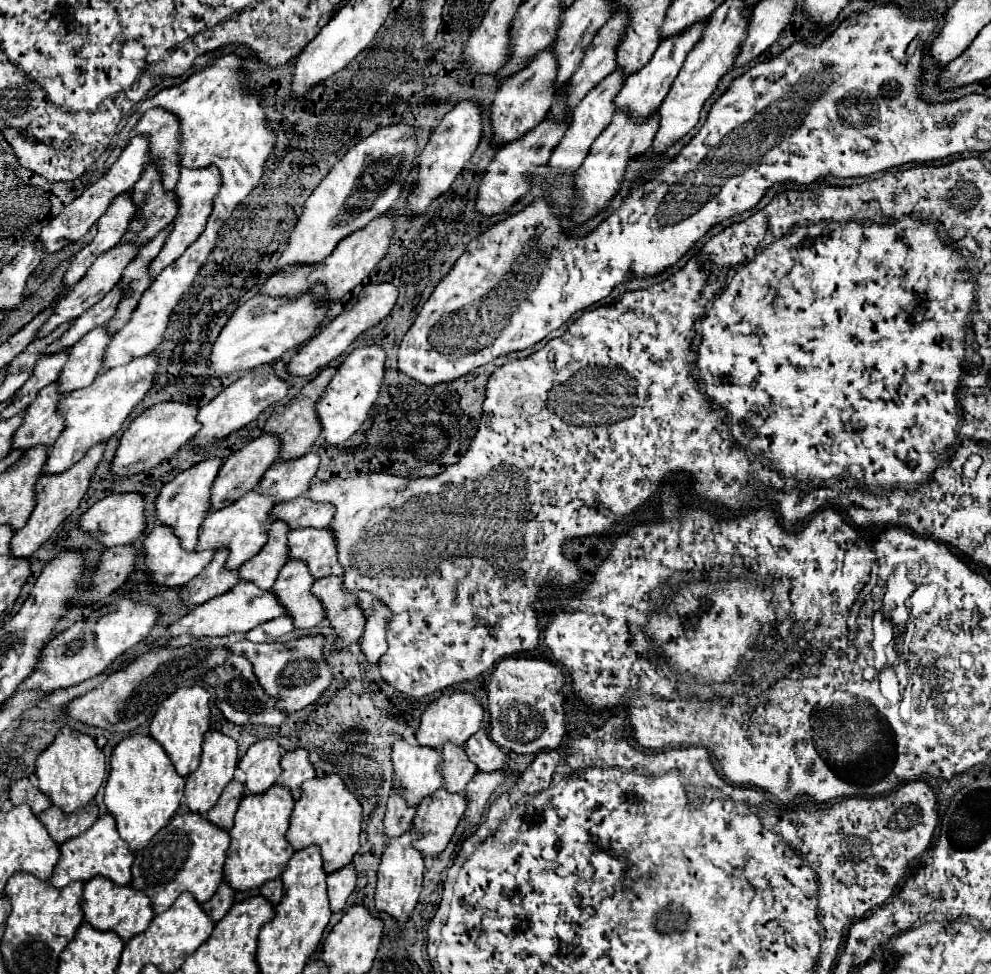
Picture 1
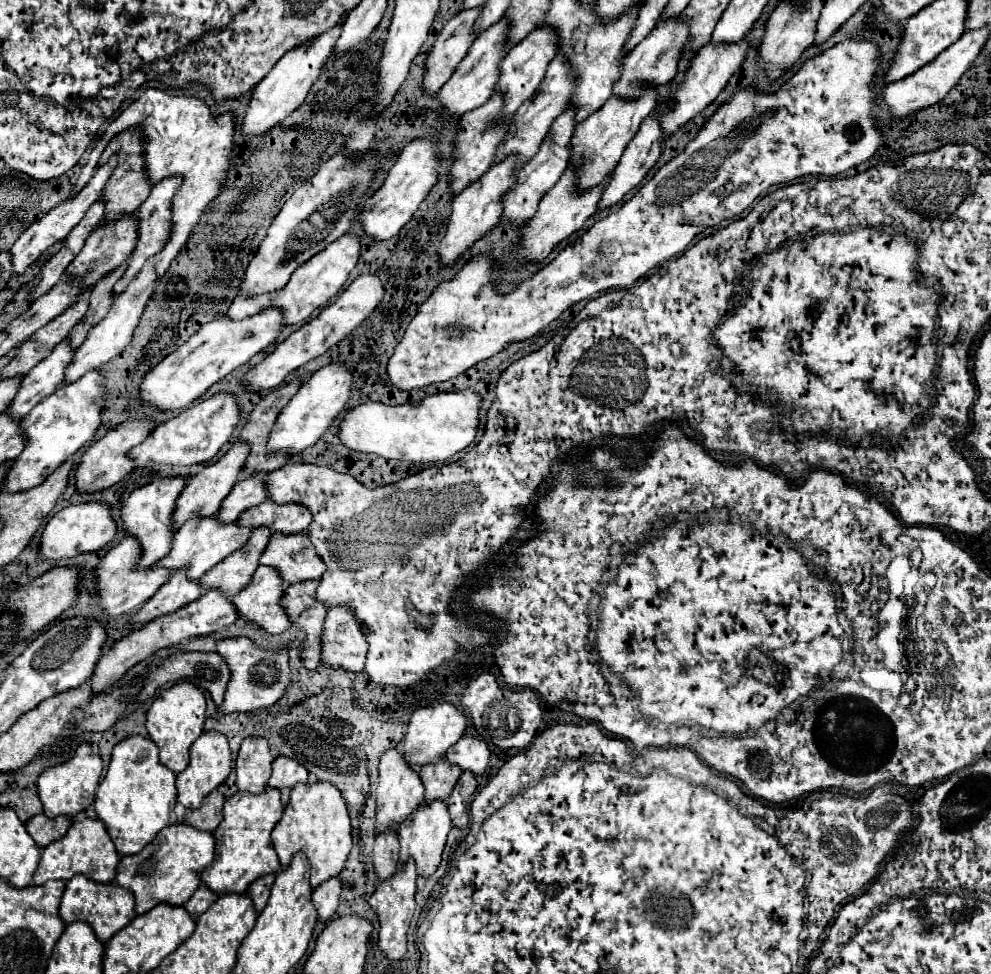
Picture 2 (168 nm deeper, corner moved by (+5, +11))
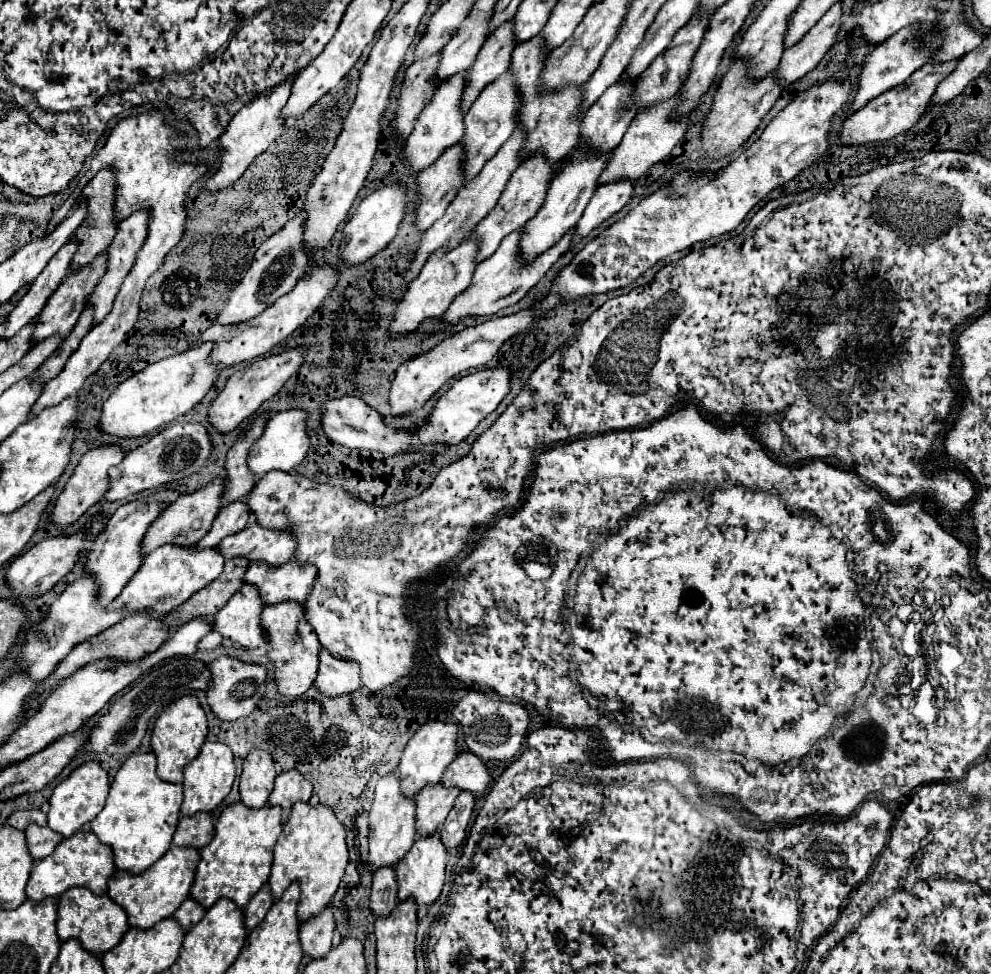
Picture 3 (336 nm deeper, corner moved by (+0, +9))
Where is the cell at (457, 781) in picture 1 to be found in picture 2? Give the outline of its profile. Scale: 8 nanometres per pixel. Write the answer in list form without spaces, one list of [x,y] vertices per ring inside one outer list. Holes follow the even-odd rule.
[[[446,759],[438,761],[438,763],[430,763],[418,769],[418,775],[422,779],[424,785],[424,803],[432,803],[432,801],[446,801],[448,795],[452,793],[458,777],[460,777],[460,769],[456,765],[450,765]]]

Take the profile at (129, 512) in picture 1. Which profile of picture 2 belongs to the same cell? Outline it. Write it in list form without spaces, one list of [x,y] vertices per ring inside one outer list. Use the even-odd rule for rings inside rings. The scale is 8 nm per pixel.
[[[80,503],[80,505],[72,505],[62,509],[60,513],[56,513],[46,529],[42,531],[42,539],[40,539],[40,553],[38,559],[40,561],[60,561],[60,559],[70,559],[78,553],[92,553],[102,549],[116,533],[116,525],[110,519],[110,507],[104,503]]]

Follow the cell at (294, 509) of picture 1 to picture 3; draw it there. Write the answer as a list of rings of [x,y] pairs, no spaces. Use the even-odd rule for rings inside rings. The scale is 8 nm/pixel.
[[[257,521],[249,527],[241,529],[235,535],[223,539],[217,547],[225,551],[225,557],[247,557],[247,559],[261,559],[269,565],[277,567],[287,563],[297,549],[297,539],[289,529],[263,529]]]

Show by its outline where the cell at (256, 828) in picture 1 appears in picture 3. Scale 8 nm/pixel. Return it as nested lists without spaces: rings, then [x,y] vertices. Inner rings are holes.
[[[239,801],[223,809],[215,821],[213,841],[201,849],[201,863],[195,873],[191,897],[205,907],[213,907],[221,897],[229,897],[239,907],[245,907],[269,879],[273,865],[273,847],[279,835],[281,807],[265,805],[261,809],[253,809]]]

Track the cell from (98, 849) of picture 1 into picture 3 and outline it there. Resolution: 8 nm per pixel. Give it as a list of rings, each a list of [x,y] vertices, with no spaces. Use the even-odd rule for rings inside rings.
[[[79,829],[71,837],[63,839],[53,855],[41,859],[37,865],[33,865],[29,883],[27,883],[27,897],[41,901],[43,897],[59,897],[63,891],[81,885],[91,889],[95,895],[105,895],[105,887],[109,877],[115,871],[113,863],[113,851],[109,845],[101,843],[93,831],[83,831]]]

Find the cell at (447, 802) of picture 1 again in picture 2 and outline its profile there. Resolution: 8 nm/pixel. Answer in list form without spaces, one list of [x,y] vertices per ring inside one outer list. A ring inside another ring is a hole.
[[[434,801],[432,805],[420,805],[400,827],[398,827],[398,841],[400,841],[400,863],[404,865],[410,859],[416,863],[416,873],[420,877],[430,877],[438,865],[440,865],[440,855],[446,845],[446,835],[452,829],[452,821],[448,815],[448,809],[444,803]]]

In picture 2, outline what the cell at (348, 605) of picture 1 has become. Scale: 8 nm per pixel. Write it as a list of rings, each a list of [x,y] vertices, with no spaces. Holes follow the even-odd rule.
[[[304,581],[290,585],[284,591],[284,609],[288,609],[292,625],[298,625],[306,633],[300,659],[308,671],[314,671],[320,663],[320,635],[324,631],[324,617],[328,611],[314,599],[316,587],[318,581]]]

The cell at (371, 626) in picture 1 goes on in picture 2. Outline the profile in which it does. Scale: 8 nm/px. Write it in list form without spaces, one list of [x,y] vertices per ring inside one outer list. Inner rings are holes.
[[[334,607],[328,611],[322,633],[322,661],[326,667],[360,673],[364,669],[368,643],[360,621],[346,609]]]

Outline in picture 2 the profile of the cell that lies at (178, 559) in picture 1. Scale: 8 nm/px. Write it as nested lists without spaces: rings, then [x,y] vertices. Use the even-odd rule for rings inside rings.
[[[124,537],[120,545],[116,545],[114,549],[110,549],[98,563],[96,567],[96,591],[100,597],[100,607],[106,611],[108,617],[118,617],[118,615],[126,615],[136,611],[138,607],[142,607],[170,577],[170,573],[166,569],[156,569],[156,571],[134,571],[136,561],[140,561],[142,549],[138,545],[136,539],[132,537]]]

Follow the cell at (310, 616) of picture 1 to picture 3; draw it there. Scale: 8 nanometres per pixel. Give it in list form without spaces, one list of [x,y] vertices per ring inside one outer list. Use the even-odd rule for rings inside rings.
[[[245,583],[215,615],[215,631],[231,639],[237,647],[255,649],[263,645],[267,641],[267,631],[261,625],[263,605],[257,585]]]

